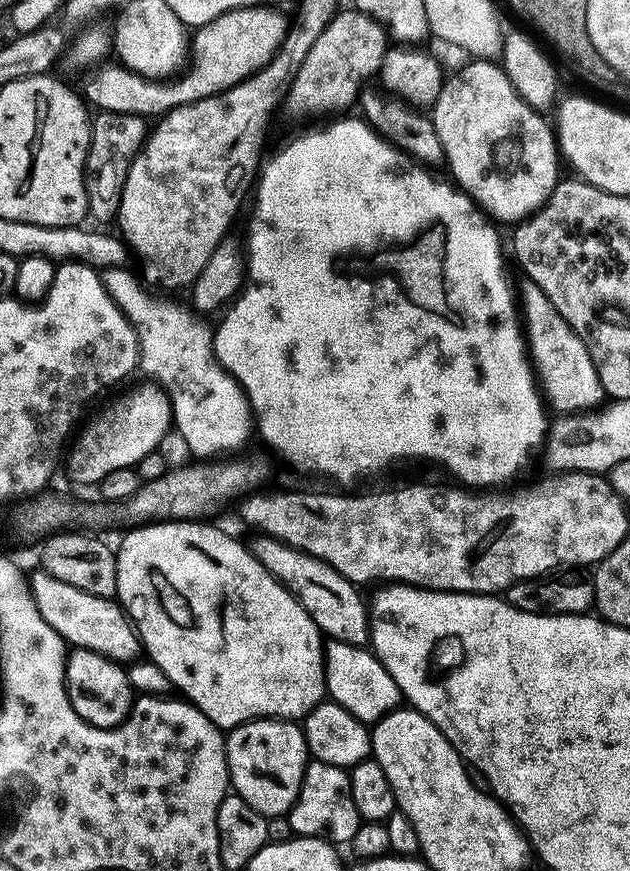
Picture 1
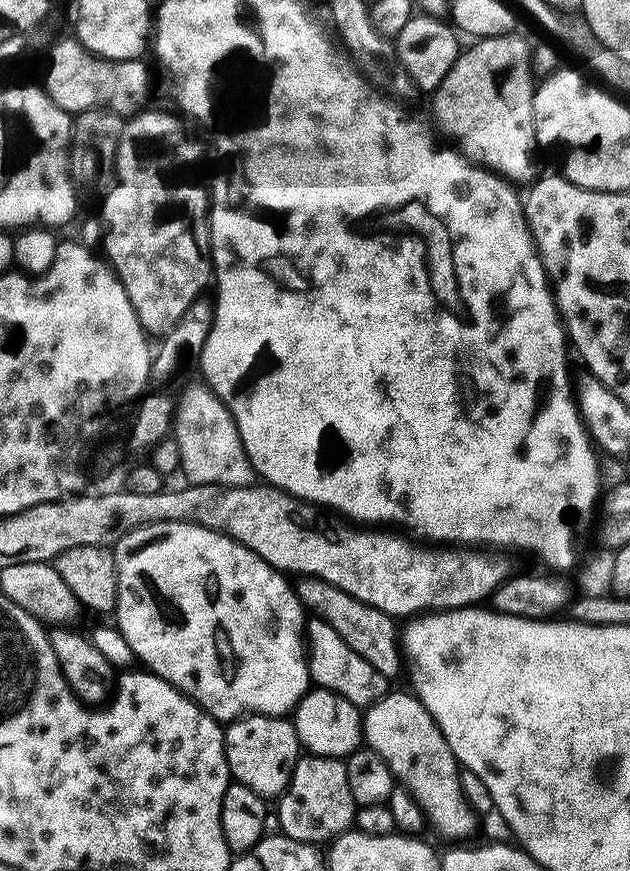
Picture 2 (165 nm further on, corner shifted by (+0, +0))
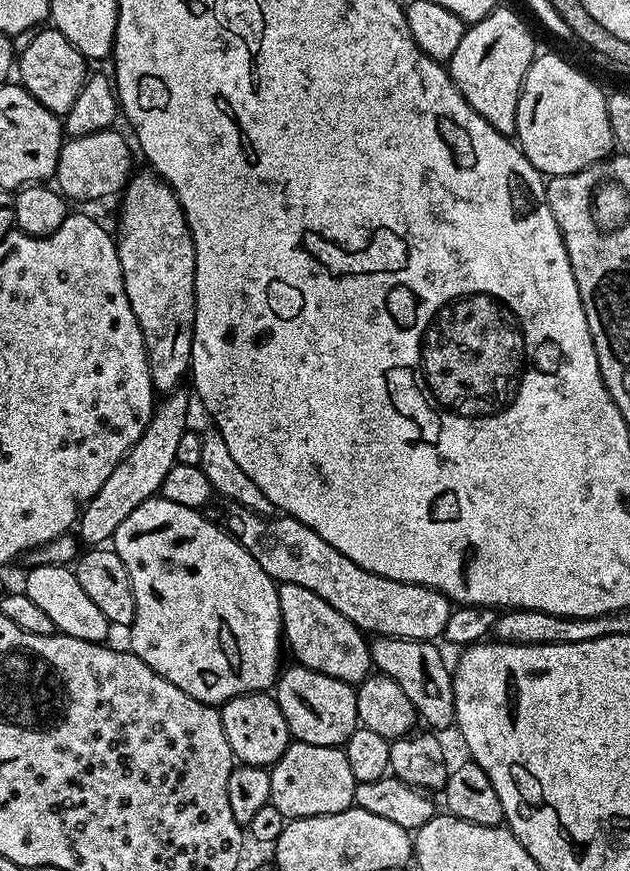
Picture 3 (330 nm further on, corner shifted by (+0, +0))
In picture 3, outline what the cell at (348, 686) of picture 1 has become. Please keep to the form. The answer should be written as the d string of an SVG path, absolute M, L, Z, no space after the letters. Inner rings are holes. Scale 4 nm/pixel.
M280 584L278 587L278 606L282 621L282 636L292 647L297 665L315 672L338 678L342 682L359 686L373 671L372 649L365 633L350 622L334 606L330 606L314 590L297 584Z

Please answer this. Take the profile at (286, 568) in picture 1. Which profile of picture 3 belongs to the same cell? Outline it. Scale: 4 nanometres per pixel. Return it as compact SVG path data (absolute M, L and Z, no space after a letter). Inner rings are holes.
M376 636L371 641L372 662L377 673L389 676L398 686L402 686L402 694L410 698L416 708L419 719L424 720L429 729L441 730L457 723L456 698L450 664L444 661L442 653L436 649L435 643L426 640L398 638L397 636Z

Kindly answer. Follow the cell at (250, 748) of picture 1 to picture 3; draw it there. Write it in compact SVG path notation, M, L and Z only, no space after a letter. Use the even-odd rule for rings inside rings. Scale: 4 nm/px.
M250 692L247 696L235 696L219 709L222 730L226 730L226 742L230 742L233 757L240 764L253 764L268 768L278 763L288 749L290 733L282 710L271 695Z

